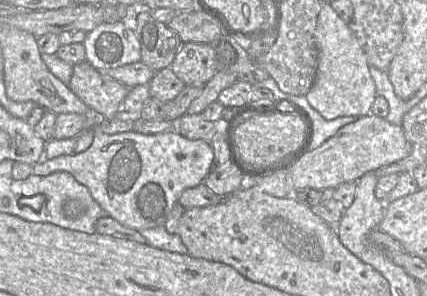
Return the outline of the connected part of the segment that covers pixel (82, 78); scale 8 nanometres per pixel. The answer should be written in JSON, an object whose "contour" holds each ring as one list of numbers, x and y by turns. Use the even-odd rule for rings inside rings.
{"contour":[[87,61,73,65,69,88,105,119,114,119,130,88,103,74]]}

